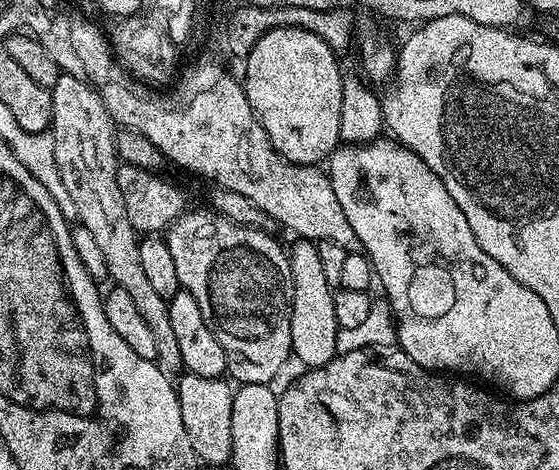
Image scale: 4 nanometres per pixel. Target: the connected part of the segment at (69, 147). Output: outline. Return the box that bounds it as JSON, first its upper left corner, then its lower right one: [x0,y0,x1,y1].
[49,74,183,373]

